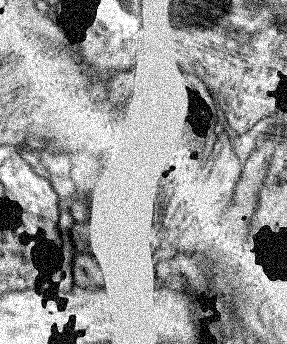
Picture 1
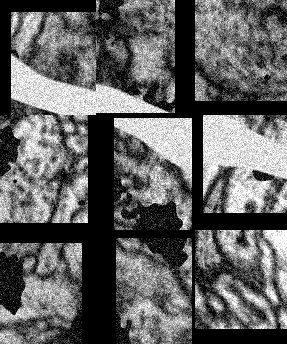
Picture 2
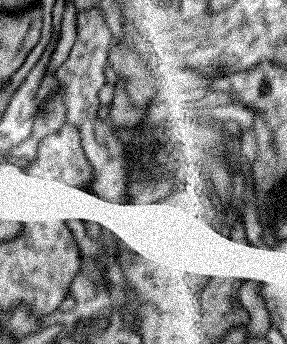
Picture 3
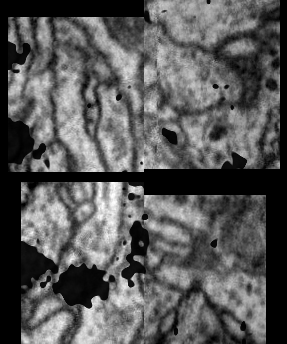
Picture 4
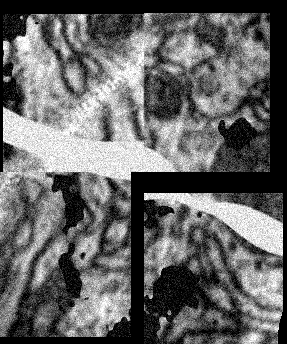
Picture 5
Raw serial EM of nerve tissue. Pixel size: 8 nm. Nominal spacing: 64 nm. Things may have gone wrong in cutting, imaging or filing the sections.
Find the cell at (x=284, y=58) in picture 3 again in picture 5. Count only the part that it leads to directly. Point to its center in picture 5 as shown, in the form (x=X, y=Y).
(x=185, y=49)

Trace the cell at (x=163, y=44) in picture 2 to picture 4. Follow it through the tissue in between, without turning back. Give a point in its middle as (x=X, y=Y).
(x=145, y=76)

